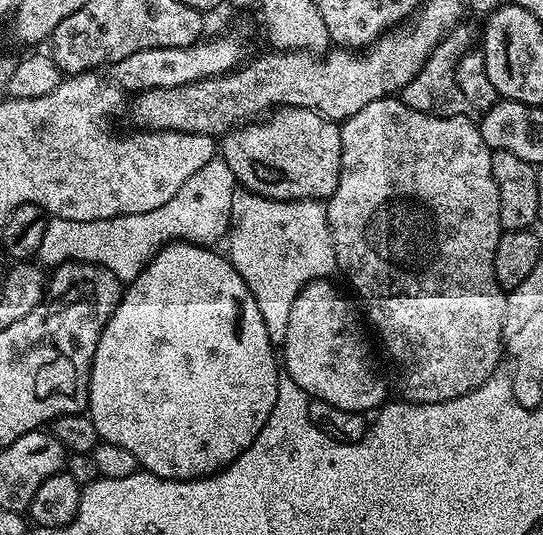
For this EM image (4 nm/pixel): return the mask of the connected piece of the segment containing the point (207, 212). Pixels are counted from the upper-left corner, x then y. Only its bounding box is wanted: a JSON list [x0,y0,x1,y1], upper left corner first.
[35,158,237,282]

